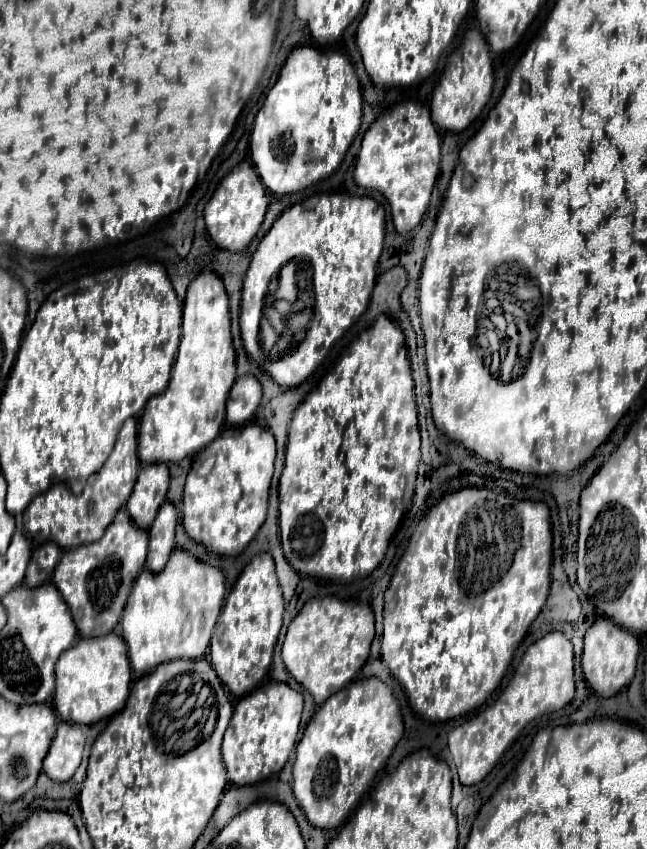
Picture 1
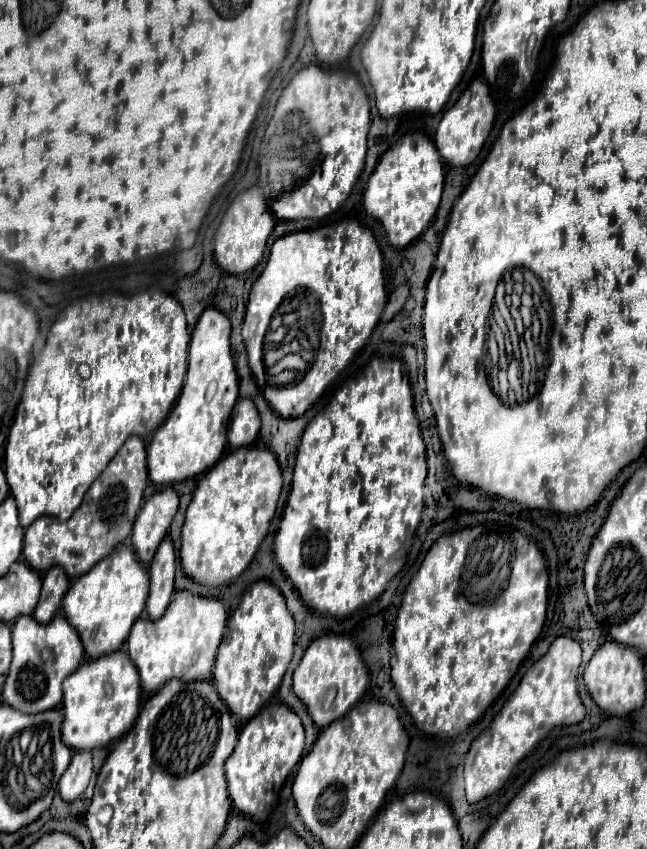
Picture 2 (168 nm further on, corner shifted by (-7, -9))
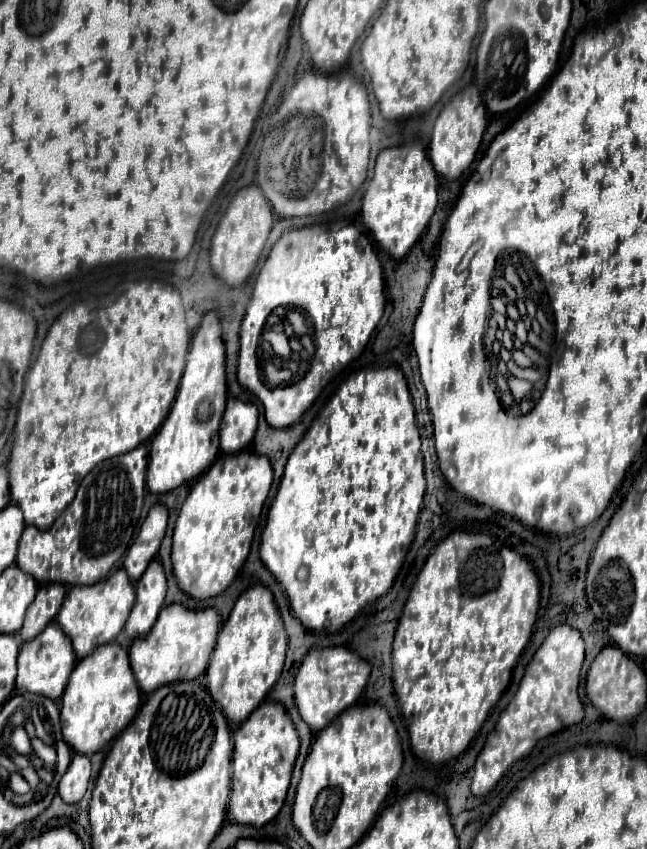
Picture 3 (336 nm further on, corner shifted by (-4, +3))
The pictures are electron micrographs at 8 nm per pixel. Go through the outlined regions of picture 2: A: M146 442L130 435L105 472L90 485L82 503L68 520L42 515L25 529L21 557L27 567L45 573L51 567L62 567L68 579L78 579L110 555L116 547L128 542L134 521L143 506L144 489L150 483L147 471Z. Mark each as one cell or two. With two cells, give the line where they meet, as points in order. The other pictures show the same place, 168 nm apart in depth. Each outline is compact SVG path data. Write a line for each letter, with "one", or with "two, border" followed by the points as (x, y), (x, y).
A: one

